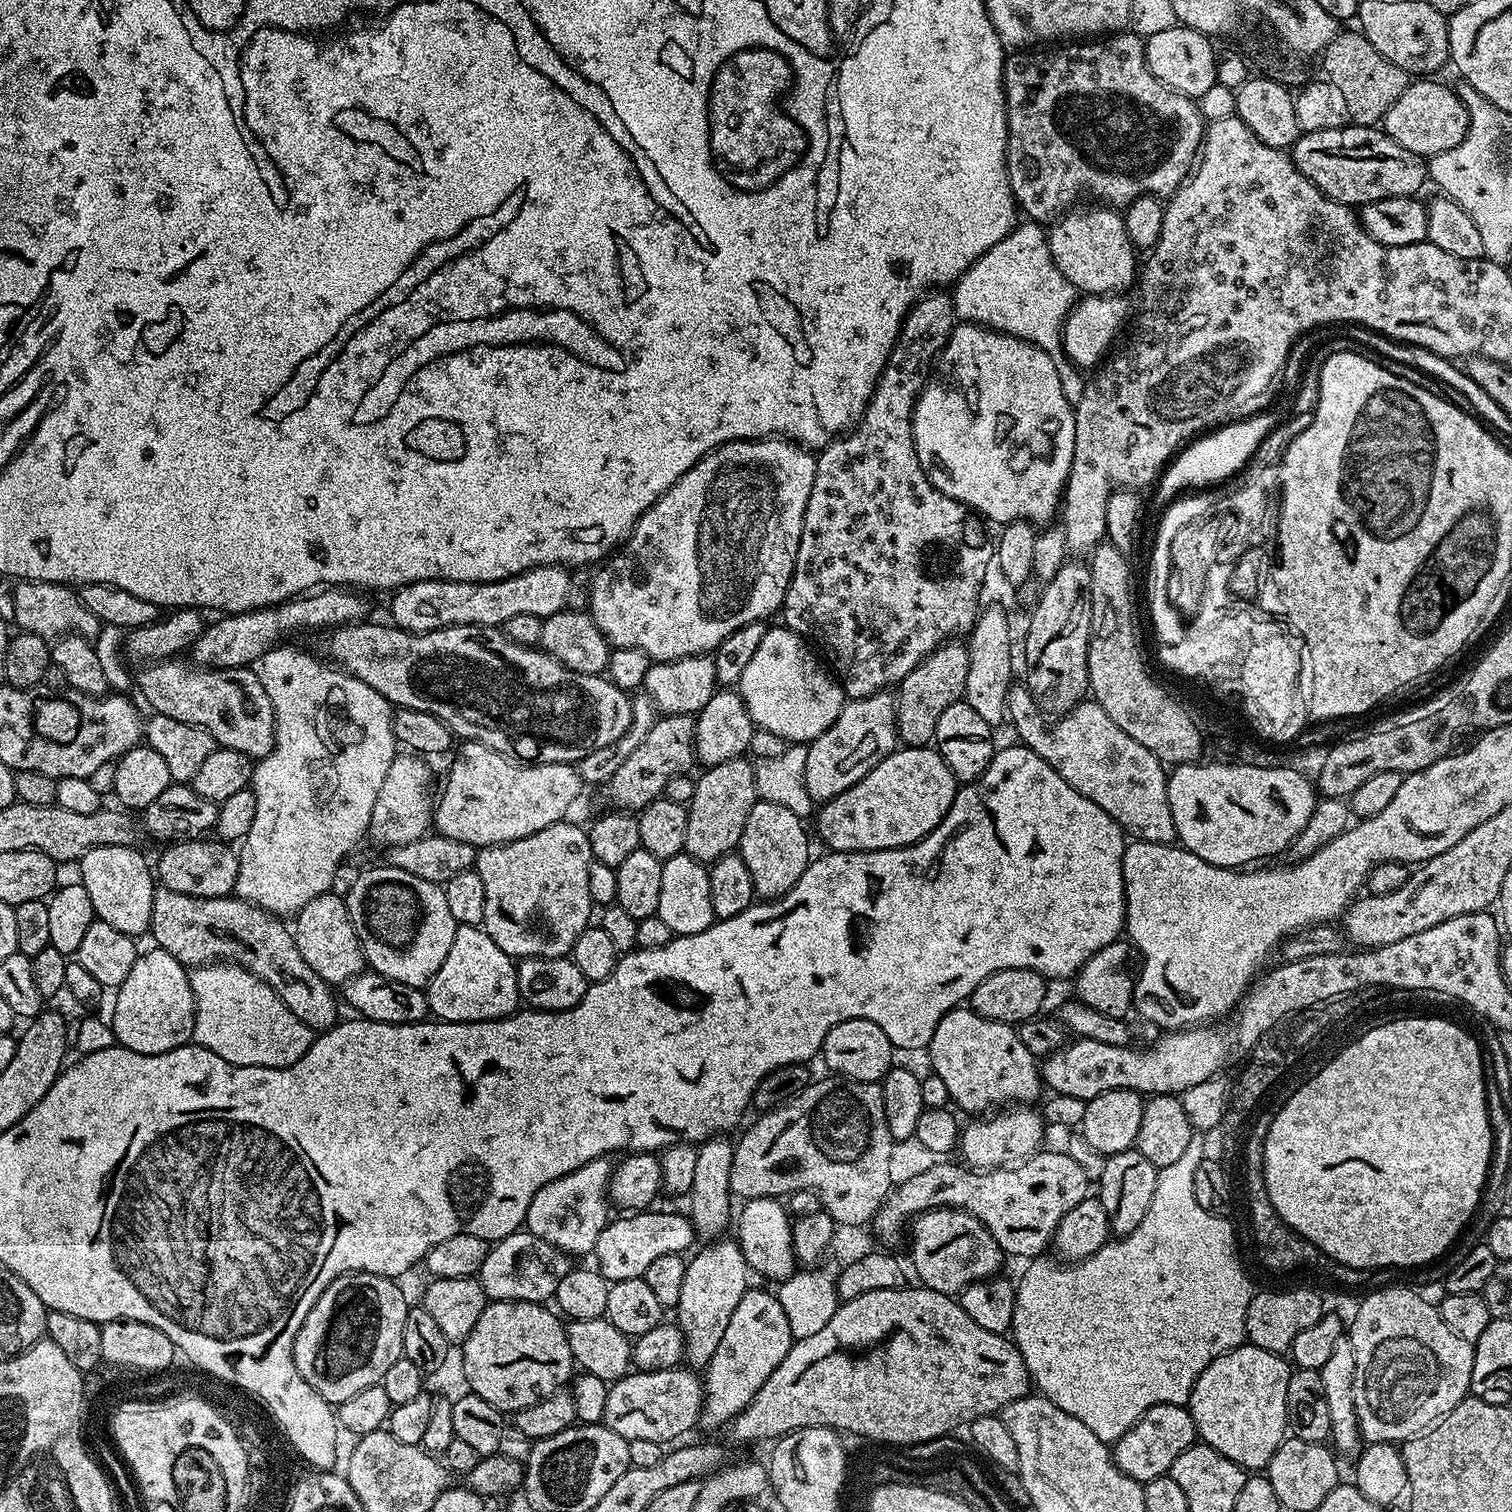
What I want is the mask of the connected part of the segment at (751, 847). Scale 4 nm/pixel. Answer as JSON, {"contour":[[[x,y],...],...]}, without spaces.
{"contour":[[[757,799],[750,810],[746,827],[742,830],[738,854],[742,862],[746,862],[746,870],[750,870],[756,896],[761,901],[779,900],[785,896],[808,868],[808,832],[804,824],[802,817],[778,802]]]}

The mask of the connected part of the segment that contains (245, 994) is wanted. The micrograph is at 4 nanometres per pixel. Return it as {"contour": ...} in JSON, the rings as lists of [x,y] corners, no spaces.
{"contour":[[[213,962],[193,967],[188,974],[190,990],[196,999],[196,1021],[192,1040],[206,1050],[214,1050],[218,1058],[238,1066],[262,1066],[263,1068],[288,1068],[308,1052],[314,1039],[312,1029],[298,1019],[278,998],[278,994],[266,982],[250,974],[241,964]]]}

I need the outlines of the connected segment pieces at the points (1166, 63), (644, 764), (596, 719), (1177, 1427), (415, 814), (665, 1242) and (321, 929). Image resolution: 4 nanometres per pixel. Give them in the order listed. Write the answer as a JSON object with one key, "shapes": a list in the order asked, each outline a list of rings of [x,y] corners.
{"shapes":[[[[1177,26],[1170,30],[1161,30],[1159,34],[1147,37],[1144,40],[1144,61],[1167,88],[1173,88],[1178,94],[1201,98],[1211,88],[1217,87],[1216,83],[1216,57],[1217,49],[1212,49],[1213,41],[1198,30]]],[[[661,715],[646,738],[614,776],[602,785],[604,800],[612,810],[639,810],[661,799],[670,778],[687,773],[696,755],[696,721],[690,716]]],[[[357,622],[355,624],[343,624],[341,628],[333,628],[327,633],[328,641],[324,648],[328,651],[327,659],[335,667],[349,672],[354,678],[366,682],[370,690],[378,690],[382,698],[386,698],[388,703],[396,708],[409,708],[410,710],[422,710],[426,714],[434,714],[451,730],[453,737],[461,741],[477,740],[480,744],[485,744],[490,750],[525,764],[572,764],[579,762],[586,754],[594,750],[602,750],[602,746],[610,746],[626,734],[630,726],[632,717],[632,702],[629,693],[623,688],[619,688],[608,679],[607,675],[591,676],[590,674],[578,674],[562,662],[558,662],[553,656],[536,646],[519,644],[514,642],[499,627],[491,628],[485,624],[463,624],[462,626],[450,626],[449,628],[439,628],[429,632],[408,632],[405,628],[398,628],[391,623],[368,624],[369,622]]],[[[1159,1404],[1150,1406],[1138,1422],[1130,1430],[1122,1434],[1111,1445],[1112,1460],[1130,1478],[1134,1478],[1139,1484],[1150,1483],[1154,1478],[1169,1475],[1174,1466],[1174,1458],[1182,1454],[1191,1444],[1197,1443],[1196,1427],[1192,1421],[1192,1415],[1187,1407],[1182,1404]]],[[[416,754],[394,757],[390,770],[386,770],[386,778],[382,778],[382,787],[378,789],[378,799],[370,814],[368,836],[374,843],[390,849],[429,835],[434,824],[434,792],[432,796],[432,772],[428,764],[427,759]]],[[[636,1210],[624,1214],[621,1220],[609,1219],[602,1234],[598,1234],[598,1242],[594,1253],[595,1267],[609,1282],[626,1278],[643,1278],[647,1268],[662,1254],[684,1254],[697,1239],[692,1221],[687,1215],[679,1216],[676,1212],[652,1212],[653,1210]]],[[[335,891],[323,892],[318,898],[306,902],[306,906],[302,906],[302,910],[297,912],[294,917],[296,928],[294,924],[291,934],[298,946],[298,951],[306,962],[306,966],[310,966],[310,970],[314,970],[314,974],[318,974],[318,978],[322,978],[328,984],[343,986],[347,980],[352,980],[365,971],[366,961],[360,939],[354,930],[354,922],[350,922],[347,899],[343,895],[336,895]]]]}

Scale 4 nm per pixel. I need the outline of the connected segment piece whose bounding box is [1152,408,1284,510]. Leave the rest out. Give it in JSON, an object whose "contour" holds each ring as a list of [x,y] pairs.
{"contour":[[[1263,409],[1250,416],[1221,425],[1207,433],[1195,437],[1173,457],[1161,473],[1152,502],[1158,510],[1167,508],[1178,495],[1203,490],[1211,485],[1221,485],[1229,481],[1251,461],[1253,453],[1267,434],[1283,423],[1283,415],[1276,410]]]}

